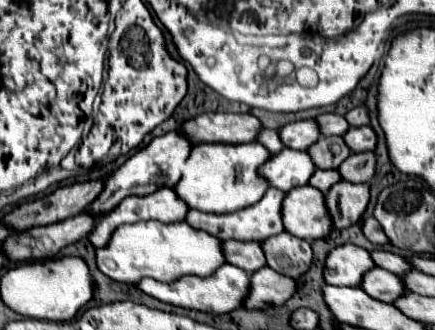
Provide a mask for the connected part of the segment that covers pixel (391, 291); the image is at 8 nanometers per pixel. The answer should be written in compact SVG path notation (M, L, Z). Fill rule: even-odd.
M373 268L365 276L365 282L361 284L361 288L369 292L373 298L379 298L381 302L389 302L389 304L393 304L397 298L407 294L407 286L403 278L383 268Z

